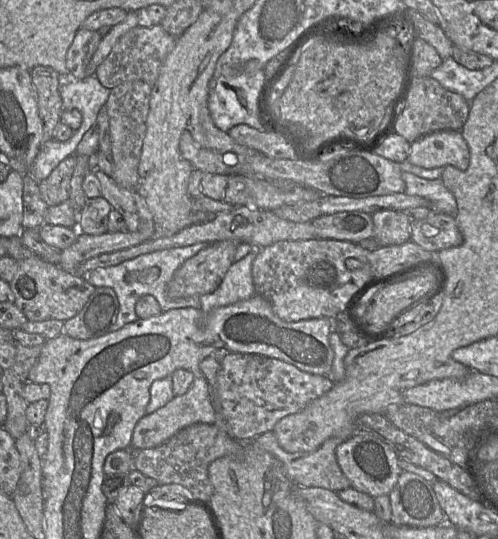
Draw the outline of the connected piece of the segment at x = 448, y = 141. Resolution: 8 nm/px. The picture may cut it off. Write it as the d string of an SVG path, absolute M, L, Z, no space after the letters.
M443 130L412 142L407 161L427 169L452 165L465 170L469 166L470 152L460 130Z

